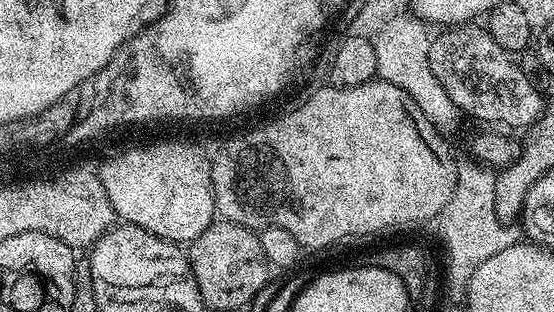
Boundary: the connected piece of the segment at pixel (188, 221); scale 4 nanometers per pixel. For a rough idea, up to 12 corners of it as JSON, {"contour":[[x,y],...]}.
{"contour":[[202,153],[113,158],[108,199],[125,224],[175,243],[216,220]]}

